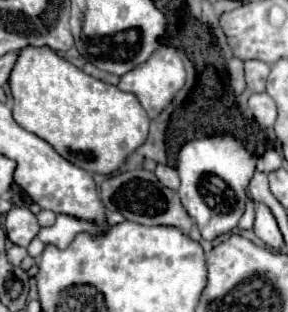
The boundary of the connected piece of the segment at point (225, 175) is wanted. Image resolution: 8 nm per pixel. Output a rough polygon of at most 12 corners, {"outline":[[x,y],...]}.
{"outline":[[235,137],[185,143],[179,197],[203,239],[233,231],[255,157]]}

